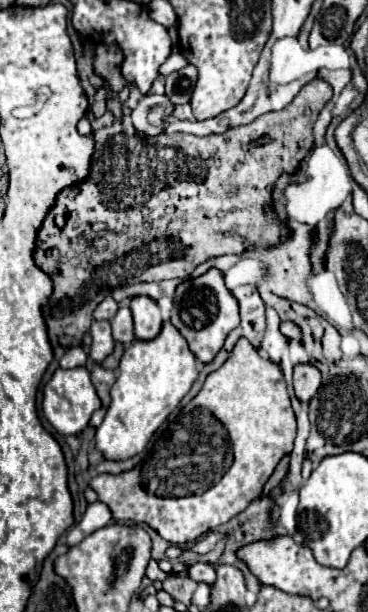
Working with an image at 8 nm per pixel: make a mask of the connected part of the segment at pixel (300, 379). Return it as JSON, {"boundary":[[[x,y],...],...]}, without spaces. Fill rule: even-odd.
{"boundary":[[[296,365],[294,367],[294,393],[302,405],[308,405],[322,385],[320,371],[314,365]]]}

